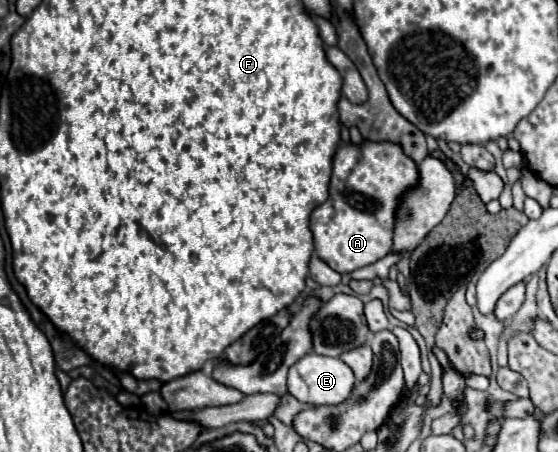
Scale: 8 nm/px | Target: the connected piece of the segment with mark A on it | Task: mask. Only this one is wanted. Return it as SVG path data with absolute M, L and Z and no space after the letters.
M364 139L360 145L340 145L332 165L330 197L310 215L318 257L342 275L386 257L394 241L394 213L414 181L418 181L418 165L392 141Z

